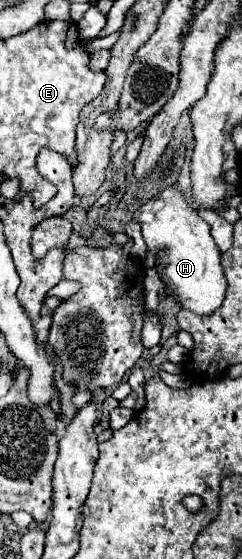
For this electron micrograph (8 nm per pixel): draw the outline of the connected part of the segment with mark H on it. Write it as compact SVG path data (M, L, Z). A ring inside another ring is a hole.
M172 185L154 199L146 201L136 213L134 221L142 225L142 235L148 249L156 257L156 269L162 283L170 289L182 309L196 315L214 313L226 293L226 277L220 267L220 251L210 235L210 225L184 199L184 193Z

